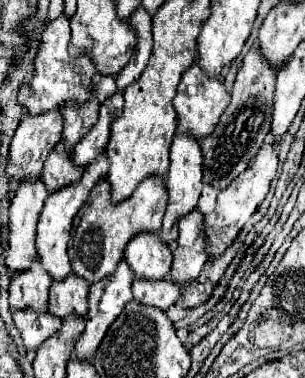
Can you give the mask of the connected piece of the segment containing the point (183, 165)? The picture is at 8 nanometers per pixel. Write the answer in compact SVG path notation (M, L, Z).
M185 132L177 134L171 146L171 166L169 166L169 176L167 176L169 204L163 218L163 228L159 232L169 246L175 246L177 242L177 222L197 206L197 200L201 196L201 178L203 178L203 154L201 154L199 140Z

